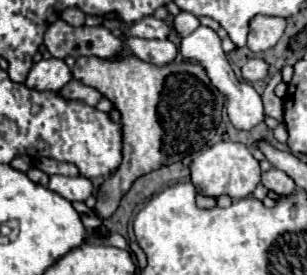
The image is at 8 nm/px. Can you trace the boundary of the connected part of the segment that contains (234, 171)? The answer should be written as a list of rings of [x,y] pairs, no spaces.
[[[238,142],[214,144],[204,154],[200,154],[196,160],[192,160],[190,172],[192,172],[192,184],[196,186],[200,194],[214,196],[214,198],[228,194],[232,200],[250,196],[254,188],[260,184],[260,176],[262,176],[258,160],[252,156],[252,152],[244,144],[238,144]]]

